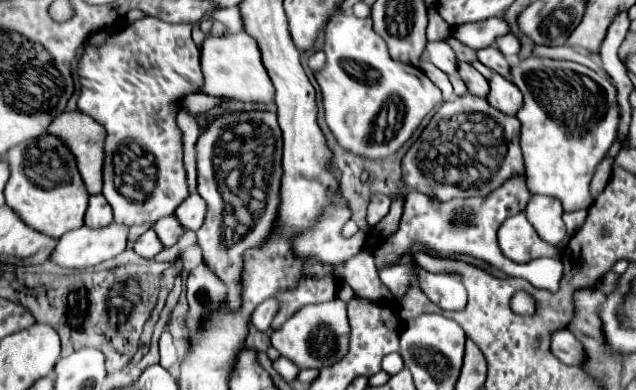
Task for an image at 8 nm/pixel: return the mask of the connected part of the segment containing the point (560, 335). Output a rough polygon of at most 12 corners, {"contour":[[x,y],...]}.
{"contour":[[553,333],[551,351],[565,365],[585,365],[587,353],[577,337]]}

